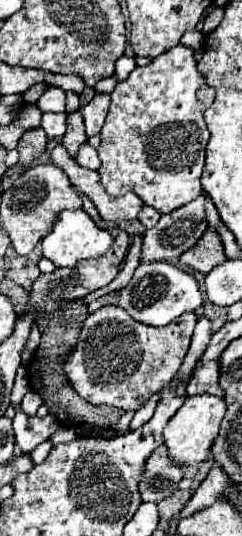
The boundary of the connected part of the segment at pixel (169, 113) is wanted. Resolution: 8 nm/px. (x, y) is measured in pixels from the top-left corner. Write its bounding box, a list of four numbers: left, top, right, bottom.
[101,44,215,214]

